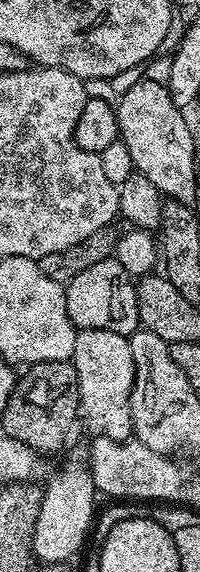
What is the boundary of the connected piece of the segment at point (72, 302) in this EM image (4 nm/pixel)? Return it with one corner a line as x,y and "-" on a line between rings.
114,256
101,260
101,264
93,264
93,268
85,268
85,272
77,272
65,286
65,308
76,331
108,330
128,336
134,334
141,326
136,283
133,275

